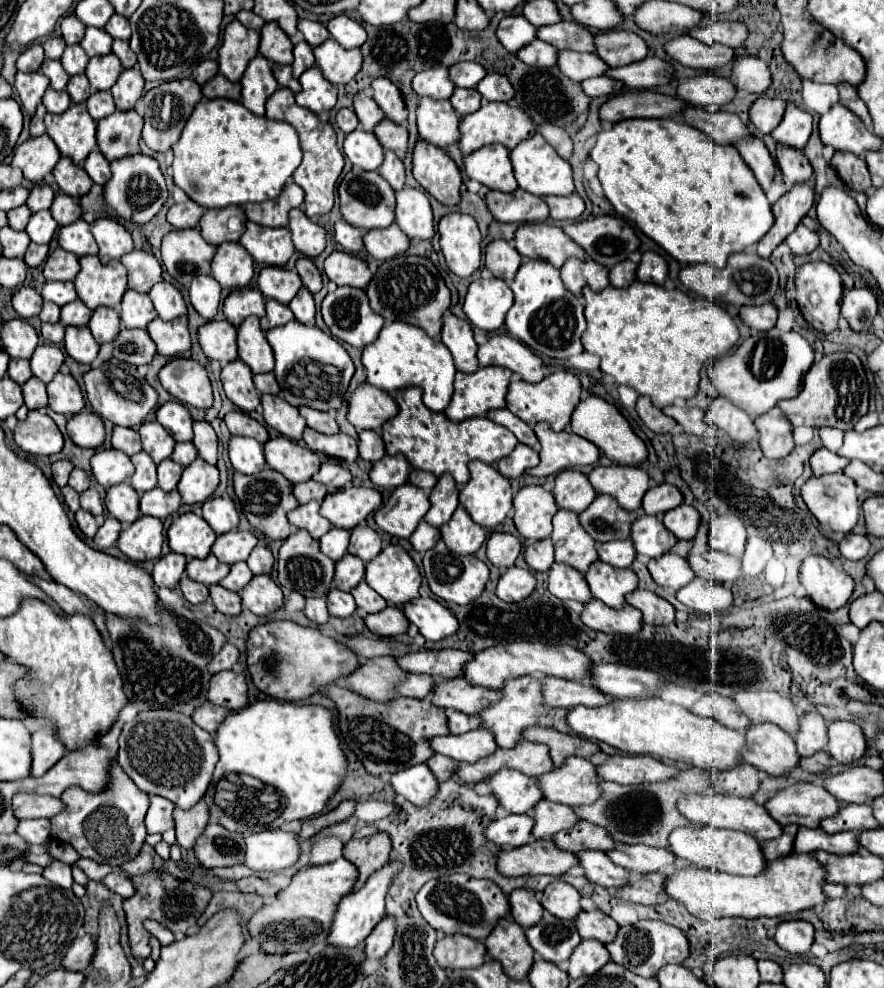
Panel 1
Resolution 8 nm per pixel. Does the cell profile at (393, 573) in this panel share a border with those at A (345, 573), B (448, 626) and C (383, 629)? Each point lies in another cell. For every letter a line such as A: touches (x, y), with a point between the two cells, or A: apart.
A: touches (364, 571)
B: touches (410, 600)
C: touches (395, 605)

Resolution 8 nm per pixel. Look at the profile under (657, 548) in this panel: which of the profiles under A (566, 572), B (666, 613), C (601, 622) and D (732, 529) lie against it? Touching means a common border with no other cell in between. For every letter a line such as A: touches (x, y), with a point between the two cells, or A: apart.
A: apart
B: apart
C: apart
D: apart

